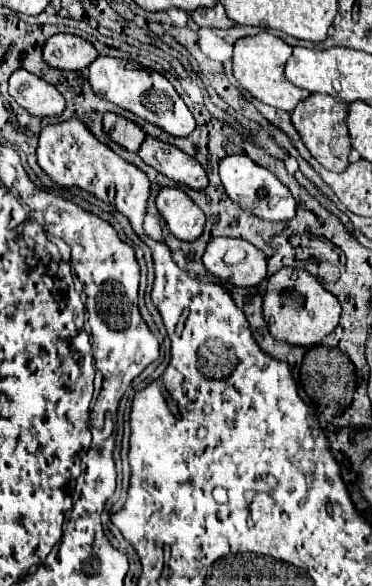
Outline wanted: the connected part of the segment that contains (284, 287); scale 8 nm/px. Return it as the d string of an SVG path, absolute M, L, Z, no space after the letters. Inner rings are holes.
M281 268L267 280L263 296L263 316L269 324L271 336L297 346L315 346L339 324L339 300L323 288L323 284L301 268Z

